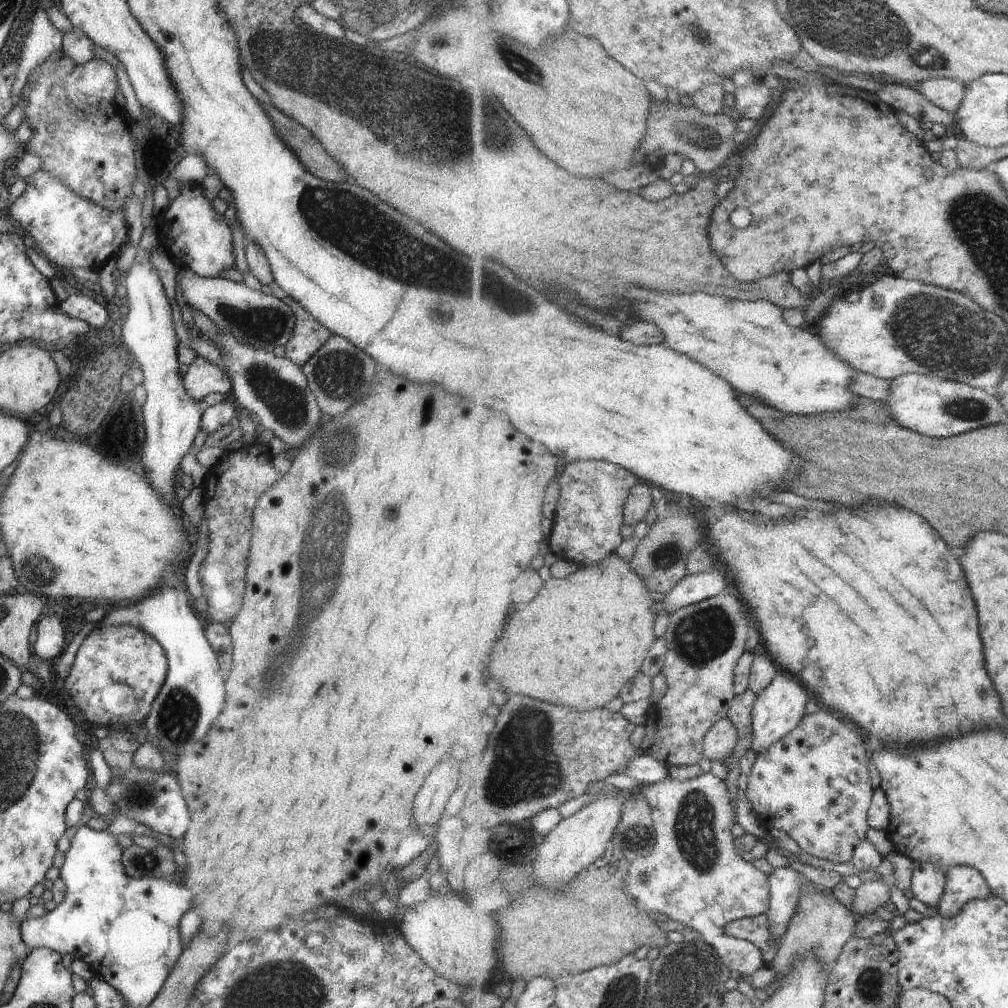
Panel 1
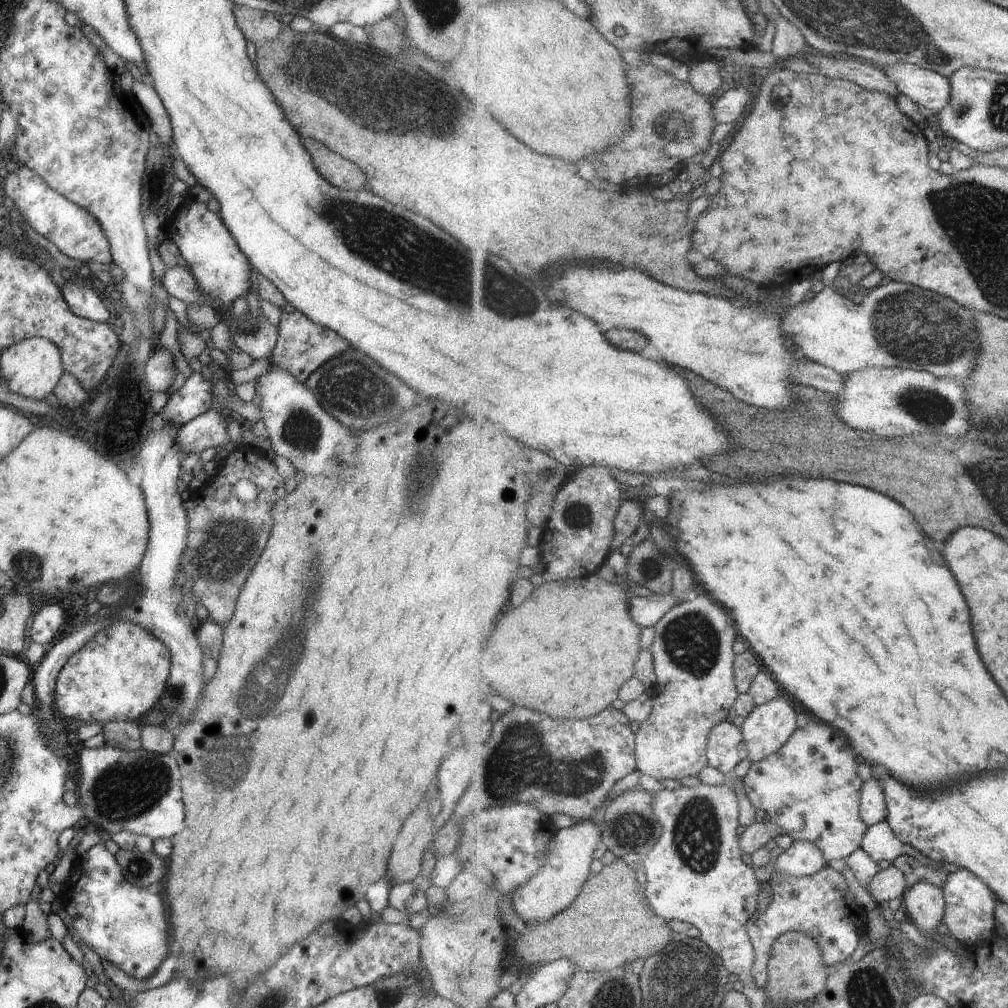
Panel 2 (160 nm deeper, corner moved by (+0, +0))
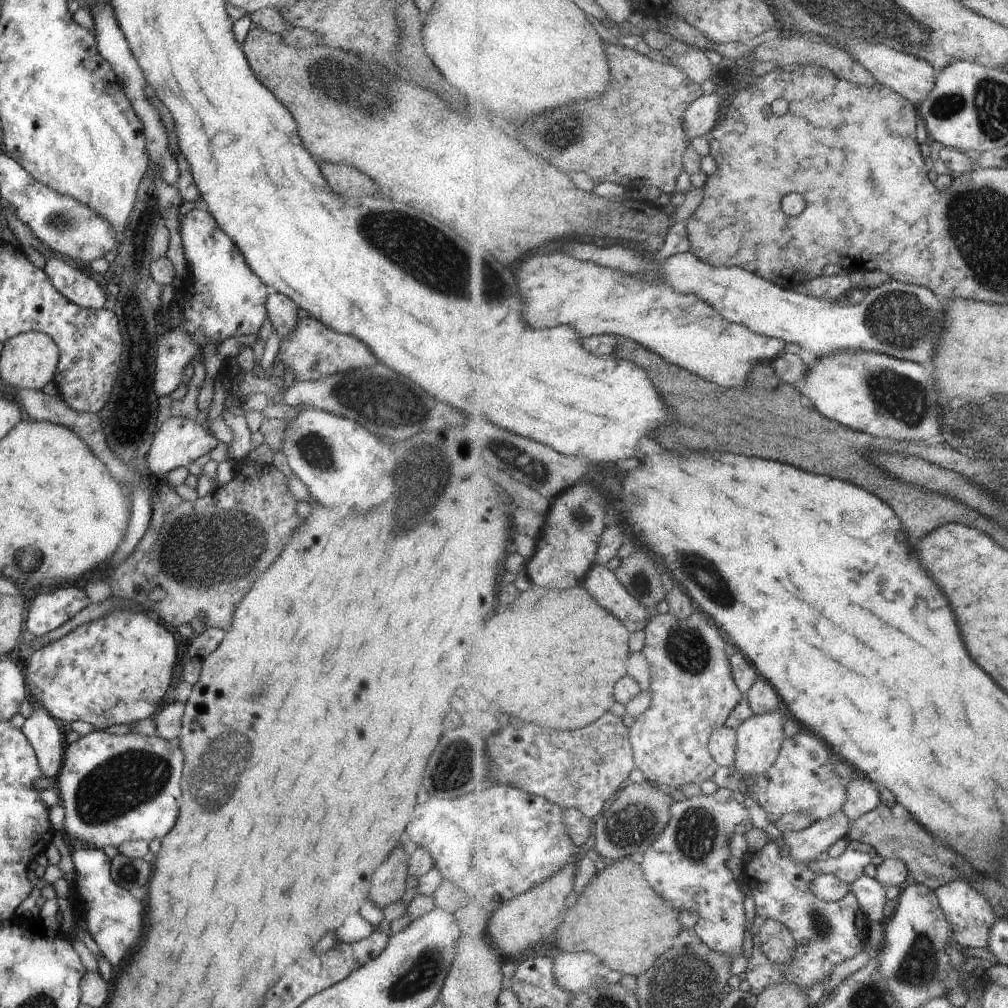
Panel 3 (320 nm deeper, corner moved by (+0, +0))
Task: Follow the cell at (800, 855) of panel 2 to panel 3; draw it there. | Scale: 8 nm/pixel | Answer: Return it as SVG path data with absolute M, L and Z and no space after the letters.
M843 813L822 821L815 821L808 829L787 832L785 842L791 846L791 855L796 861L808 863L816 861L821 852L841 838L847 838L853 821Z

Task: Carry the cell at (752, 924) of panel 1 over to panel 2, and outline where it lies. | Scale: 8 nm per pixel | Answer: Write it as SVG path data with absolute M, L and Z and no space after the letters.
M827 865L817 874L808 877L789 876L783 873L783 877L779 877L777 883L783 885L776 886L773 892L778 892L764 912L756 912L750 921L747 923L748 934L751 942L754 944L756 961L754 962L753 976L755 984L764 989L768 983L768 962L774 942L789 931L803 933L805 936L814 938L818 947L822 952L824 964L829 969L833 969L836 964L844 963L849 956L858 949L861 937L867 932L867 912L863 906L859 906L855 901L855 896L851 891L846 891L843 887L844 878L840 872L835 871L831 866Z

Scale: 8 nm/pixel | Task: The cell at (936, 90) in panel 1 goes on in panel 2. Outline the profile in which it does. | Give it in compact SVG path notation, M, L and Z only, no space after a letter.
M897 63L883 69L891 82L898 86L901 94L908 96L918 106L928 108L932 114L943 110L951 98L952 86L950 80L938 72L921 68L913 63Z

